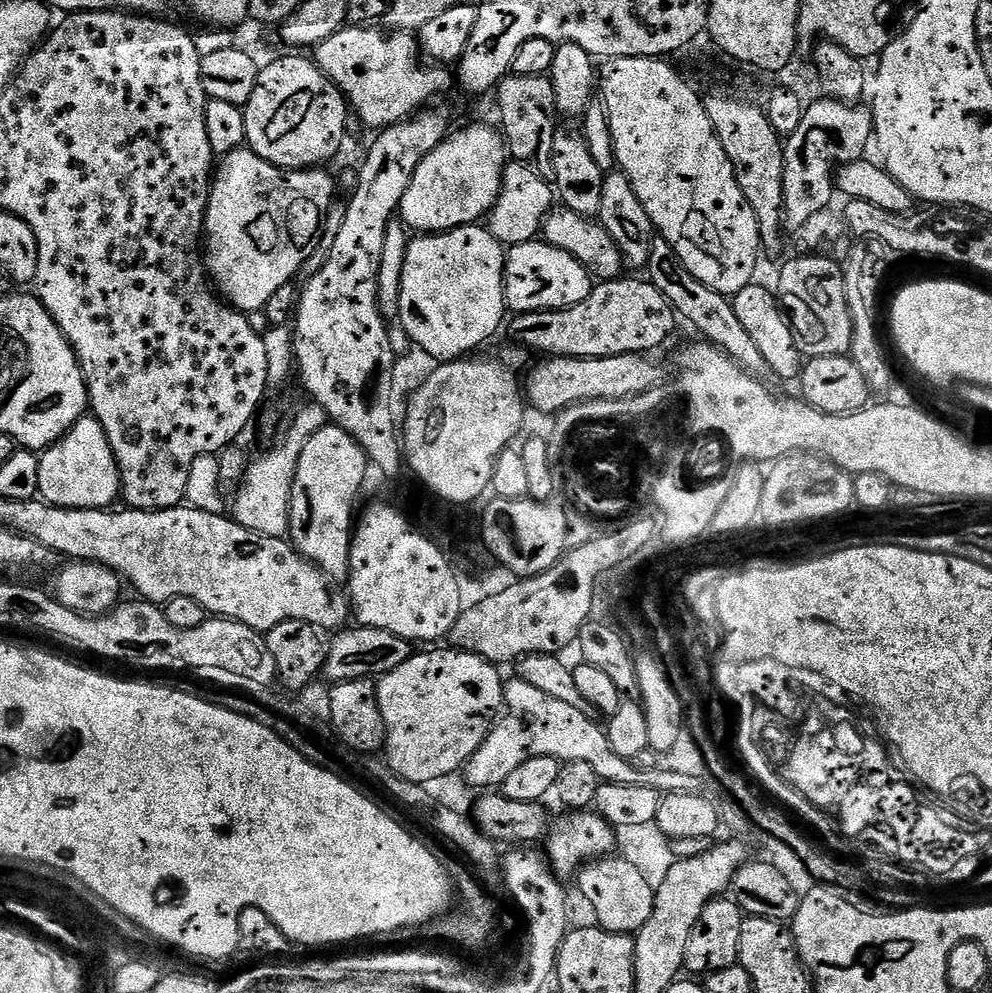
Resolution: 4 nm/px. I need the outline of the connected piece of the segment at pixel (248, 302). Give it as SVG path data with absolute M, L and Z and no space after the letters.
M235 148L233 152L227 152L224 157L215 165L212 177L212 187L208 194L208 209L204 215L204 236L206 237L206 272L210 277L211 283L218 289L219 295L236 311L245 314L260 312L268 303L272 296L276 296L302 269L308 261L317 255L320 243L320 234L324 227L324 217L327 216L329 208L334 203L332 195L336 192L336 184L332 181L332 176L323 167L305 168L303 170L289 170L279 168L270 162L266 162L251 148Z

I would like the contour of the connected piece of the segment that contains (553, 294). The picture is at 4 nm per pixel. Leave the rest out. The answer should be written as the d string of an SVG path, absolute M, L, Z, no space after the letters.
M539 239L514 244L507 249L504 257L504 302L509 313L569 308L585 300L593 287L594 277L585 270L582 262L578 262L578 258L570 258L566 250L558 250Z

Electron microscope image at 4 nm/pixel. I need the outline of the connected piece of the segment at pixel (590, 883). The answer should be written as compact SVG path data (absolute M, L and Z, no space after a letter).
M612 854L607 858L593 860L591 864L580 869L578 881L580 880L580 892L584 895L586 903L592 907L592 912L596 915L595 923L599 927L605 928L608 932L627 932L635 934L642 926L646 926L650 914L654 914L654 902L656 901L656 889L642 878L642 873L635 866L630 866L619 855Z

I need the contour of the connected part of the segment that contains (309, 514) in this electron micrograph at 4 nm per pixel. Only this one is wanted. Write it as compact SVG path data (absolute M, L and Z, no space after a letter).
M331 422L324 424L322 430L318 430L318 434L314 434L306 446L302 446L298 470L294 470L287 528L290 543L314 567L321 568L329 577L340 582L347 581L350 566L354 531L352 507L364 488L368 472L370 461L362 446L350 434L346 434L346 430Z

